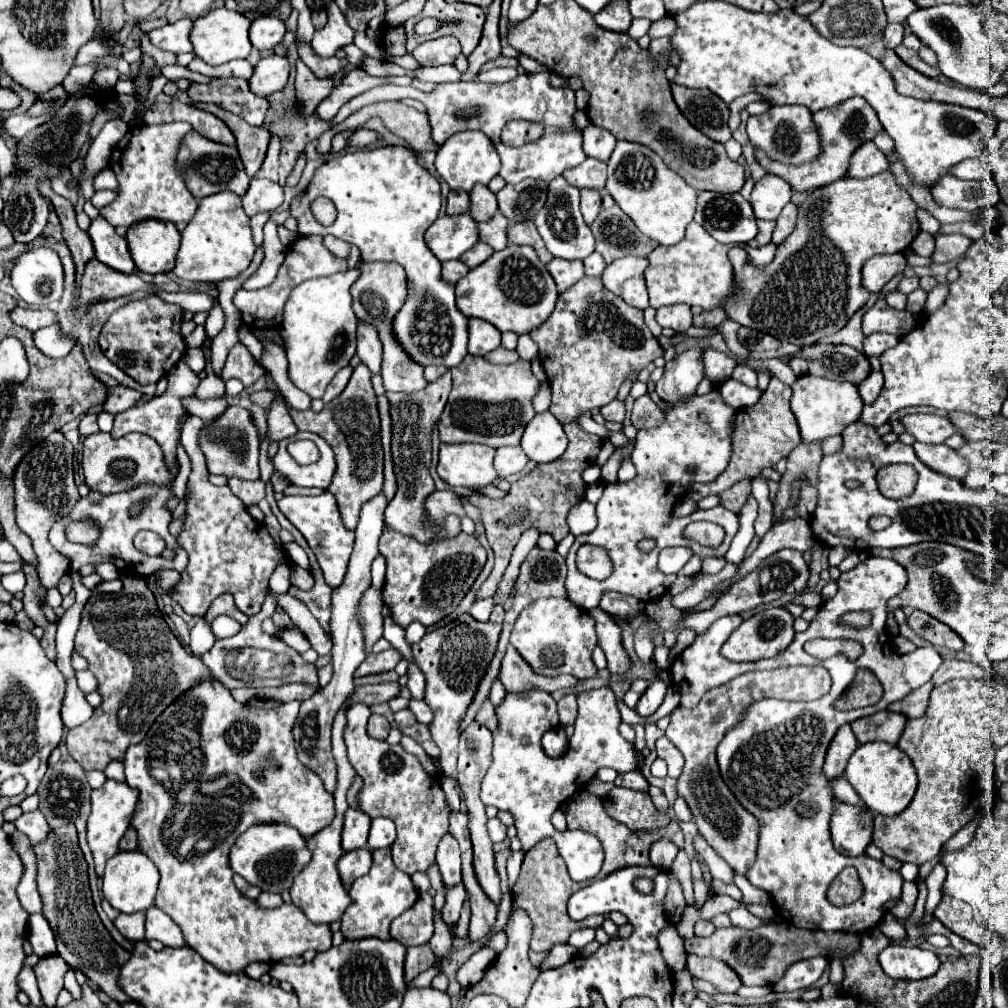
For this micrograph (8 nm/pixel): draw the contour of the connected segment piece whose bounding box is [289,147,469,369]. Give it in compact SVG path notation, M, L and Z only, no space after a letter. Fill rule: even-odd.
M377 147L346 154L346 163L325 163L321 165L305 191L297 193L291 201L291 217L299 223L299 235L335 235L351 245L357 245L361 251L361 259L391 259L403 265L407 273L407 299L395 315L395 339L403 343L407 355L415 359L421 367L427 365L443 365L447 369L457 367L461 359L467 355L467 323L469 319L455 307L453 285L441 279L441 263L429 251L423 241L427 227L437 219L441 207L439 181L419 165L415 153L409 147ZM317 197L329 197L335 203L337 219L331 227L323 227L311 215L309 205Z

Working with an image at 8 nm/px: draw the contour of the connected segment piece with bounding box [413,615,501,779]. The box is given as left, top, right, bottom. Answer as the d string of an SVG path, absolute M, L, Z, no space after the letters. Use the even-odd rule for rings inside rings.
M459 615L455 621L445 627L427 633L417 645L413 645L413 657L417 667L423 671L427 679L425 703L433 711L431 735L441 749L441 769L443 775L457 779L457 743L459 731L457 723L463 719L467 705L479 685L479 679L485 675L485 669L497 649L497 639L501 633L501 625L479 623L471 615Z

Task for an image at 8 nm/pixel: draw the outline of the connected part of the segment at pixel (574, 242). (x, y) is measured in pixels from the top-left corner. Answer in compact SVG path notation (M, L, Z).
M557 177L549 183L549 197L543 207L543 211L537 213L535 225L539 235L543 237L547 251L553 257L561 259L585 259L595 249L595 239L589 229L589 225L583 221L583 215L579 211L579 189L569 185L563 177Z

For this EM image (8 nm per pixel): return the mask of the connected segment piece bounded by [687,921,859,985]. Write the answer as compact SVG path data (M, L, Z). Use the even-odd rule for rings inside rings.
M783 921L779 925L763 925L751 931L741 927L717 929L709 937L687 939L687 953L699 957L713 957L727 963L739 975L743 985L775 985L791 963L817 955L827 955L827 949L835 947L839 947L839 951L843 951L845 955L851 955L859 949L859 935L840 931L807 931Z

